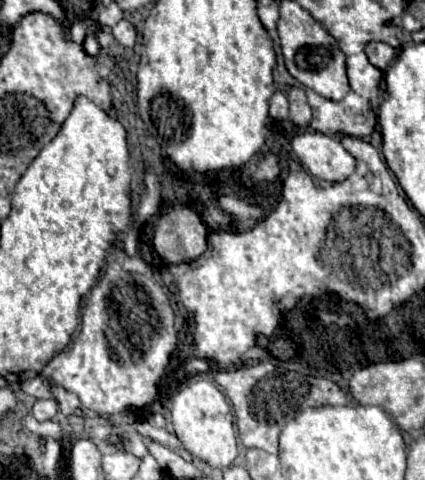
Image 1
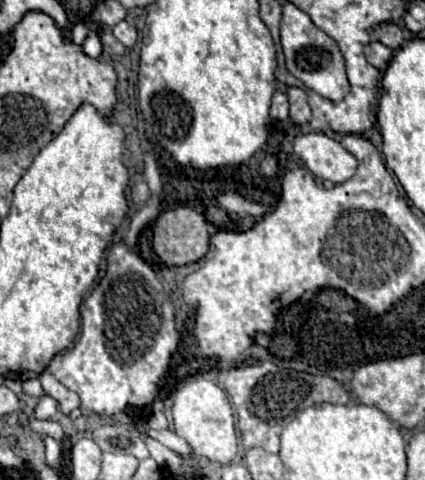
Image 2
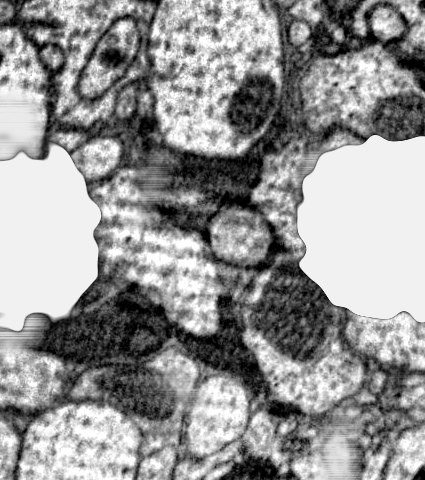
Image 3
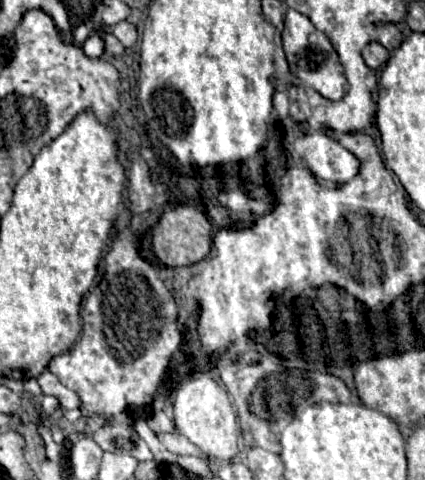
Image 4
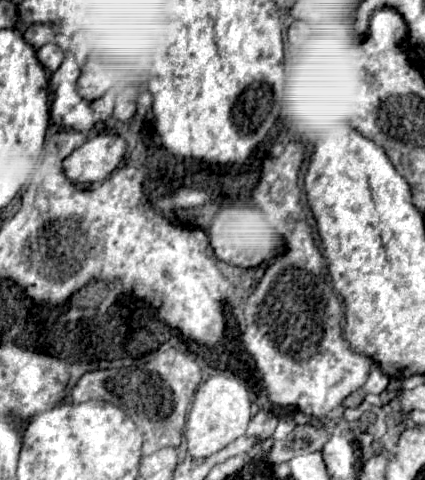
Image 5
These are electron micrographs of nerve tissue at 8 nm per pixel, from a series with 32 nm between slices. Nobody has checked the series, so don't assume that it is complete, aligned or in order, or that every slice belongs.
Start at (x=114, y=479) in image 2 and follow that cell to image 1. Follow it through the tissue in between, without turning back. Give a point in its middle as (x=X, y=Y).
(x=117, y=468)

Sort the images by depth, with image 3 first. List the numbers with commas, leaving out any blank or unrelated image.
3, 5, 4, 2, 1

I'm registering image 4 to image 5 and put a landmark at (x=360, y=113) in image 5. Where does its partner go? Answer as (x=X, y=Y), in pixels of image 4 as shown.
(x=64, y=113)

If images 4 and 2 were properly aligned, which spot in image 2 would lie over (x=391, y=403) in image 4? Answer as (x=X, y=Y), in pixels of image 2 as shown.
(x=391, y=403)

